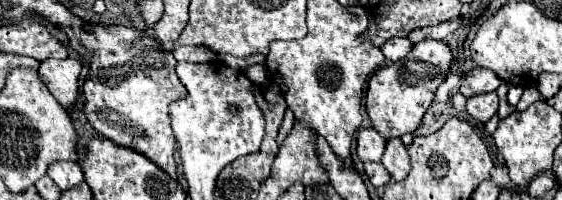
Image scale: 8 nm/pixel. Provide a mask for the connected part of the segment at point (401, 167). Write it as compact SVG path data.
M401 138L387 140L387 150L383 154L383 166L389 170L393 180L403 180L409 172L409 154Z

